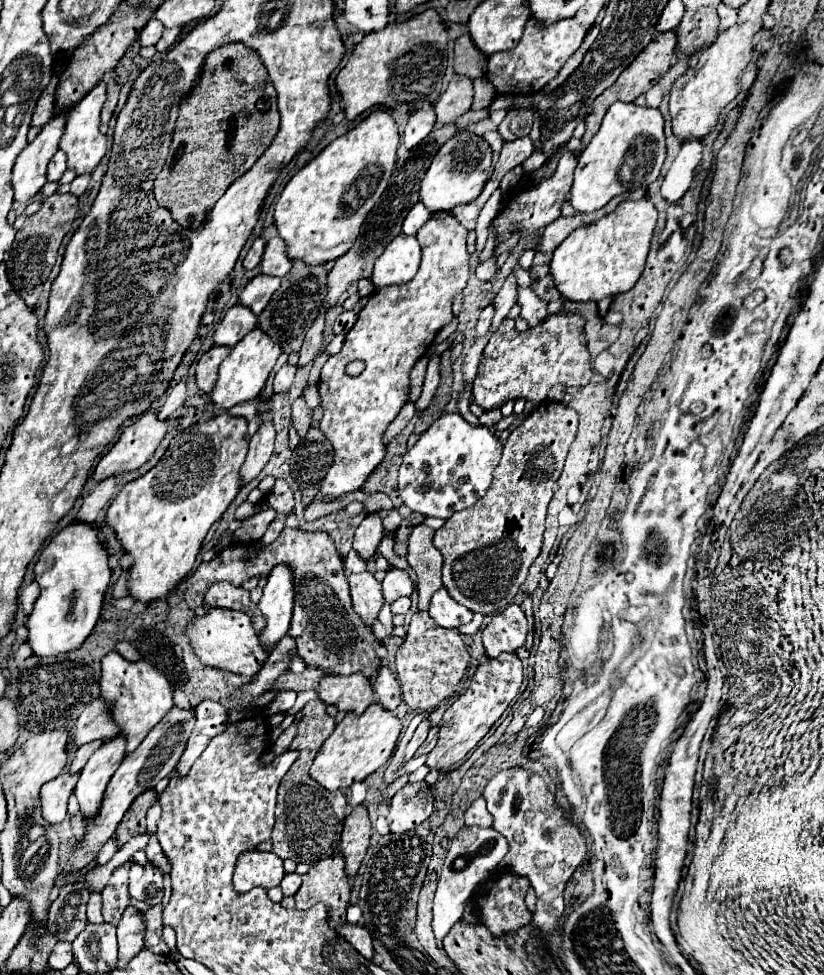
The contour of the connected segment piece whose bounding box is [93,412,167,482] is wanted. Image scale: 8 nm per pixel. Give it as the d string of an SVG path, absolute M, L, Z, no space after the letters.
M145 412L123 430L117 444L99 460L93 480L101 482L109 476L141 468L157 450L165 432L167 422L159 422L155 414Z

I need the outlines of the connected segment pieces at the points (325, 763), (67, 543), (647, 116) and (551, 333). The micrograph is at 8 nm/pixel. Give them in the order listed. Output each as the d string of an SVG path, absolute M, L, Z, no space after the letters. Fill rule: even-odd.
M379 702L371 704L361 716L349 712L317 752L311 766L311 778L329 792L349 788L353 782L363 782L371 772L379 770L391 758L399 734L401 720L393 716L393 712L385 710Z
M73 522L67 528L63 528L53 540L51 544L47 544L47 548L41 552L37 564L35 564L35 580L39 584L39 598L33 606L33 612L27 618L27 642L31 644L31 650L35 656L59 656L71 650L77 650L87 636L91 634L93 626L99 620L101 614L101 604L103 604L103 596L105 590L111 582L111 570L107 566L109 556L105 554L105 546L99 542L97 536L97 528L89 526L89 524L79 524Z
M615 102L603 118L599 132L579 156L575 182L571 188L571 206L577 212L595 212L613 196L647 186L659 178L665 160L663 116L657 108Z
M577 312L551 314L541 324L529 328L525 332L517 332L515 320L505 318L503 324L499 326L499 330L491 336L489 344L483 350L479 372L477 372L477 380L473 384L473 402L477 406L481 406L483 410L495 410L503 402L519 400L519 398L533 400L533 402L539 404L539 402L543 402L547 398L547 392L555 384L563 384L567 388L569 386L577 386L577 388L587 386L589 380L591 380L591 362L589 362L589 350L581 342L583 326L585 326L585 320Z

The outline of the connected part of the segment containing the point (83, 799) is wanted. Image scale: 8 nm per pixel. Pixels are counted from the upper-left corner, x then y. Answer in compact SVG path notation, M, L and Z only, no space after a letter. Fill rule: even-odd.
M117 734L113 740L105 742L99 750L95 750L85 768L81 770L75 786L75 796L79 800L83 816L93 818L95 812L99 812L107 782L127 756L125 746L125 736Z

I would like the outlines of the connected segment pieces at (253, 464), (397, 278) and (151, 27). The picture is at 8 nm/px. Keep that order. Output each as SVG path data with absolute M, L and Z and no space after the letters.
M269 422L269 428L259 428L257 434L249 442L249 454L239 470L239 486L247 486L253 482L263 466L269 462L273 454L273 442L275 442L275 428L273 422Z
M399 234L393 242L387 244L381 258L377 258L371 282L375 288L385 288L393 284L409 282L419 268L421 246L415 236Z
M151 18L151 20L147 22L147 26L139 32L139 42L141 42L141 46L155 46L155 44L159 42L159 38L161 38L161 32L163 32L163 24L161 24L159 20Z

